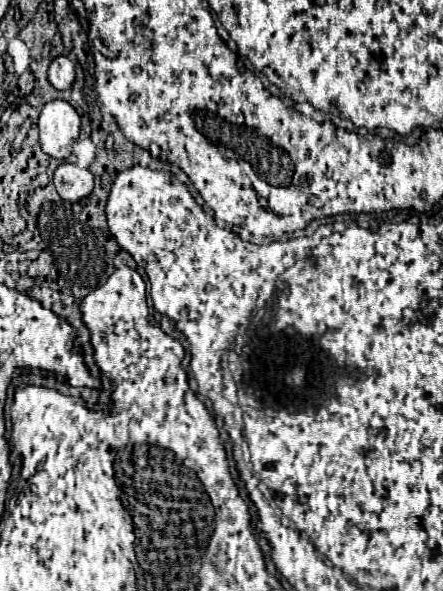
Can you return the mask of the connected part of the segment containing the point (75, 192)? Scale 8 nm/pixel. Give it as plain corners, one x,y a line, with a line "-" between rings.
62,163
54,171
54,187
66,201
80,201
94,189
94,175
88,169
80,169
74,163

